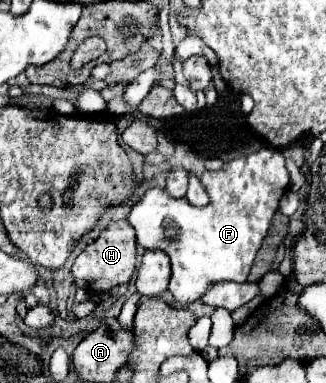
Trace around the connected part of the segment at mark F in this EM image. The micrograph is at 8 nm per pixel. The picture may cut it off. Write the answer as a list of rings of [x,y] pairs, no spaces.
[[[263,146],[261,150],[245,158],[225,162],[219,170],[205,170],[200,181],[211,198],[205,208],[195,208],[185,198],[177,200],[165,190],[153,188],[145,192],[145,196],[133,206],[127,218],[129,224],[135,228],[137,242],[145,250],[163,250],[171,258],[173,298],[179,304],[191,304],[195,300],[201,300],[209,286],[217,282],[247,282],[255,254],[261,248],[261,242],[279,208],[279,200],[289,186],[289,172],[285,168],[285,157],[281,150]]]

